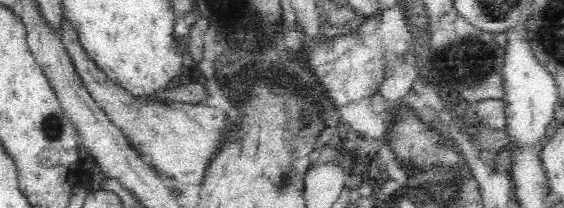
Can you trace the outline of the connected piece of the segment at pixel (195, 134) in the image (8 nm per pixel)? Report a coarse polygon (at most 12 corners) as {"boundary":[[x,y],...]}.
{"boundary":[[60,38],[93,99],[169,182],[201,184],[229,124],[207,102],[133,95]]}

